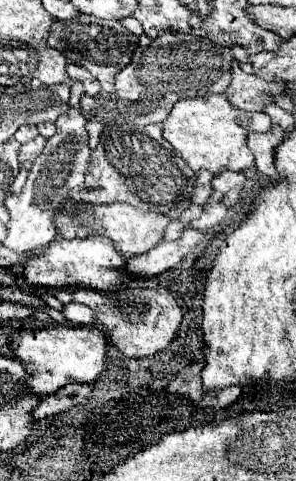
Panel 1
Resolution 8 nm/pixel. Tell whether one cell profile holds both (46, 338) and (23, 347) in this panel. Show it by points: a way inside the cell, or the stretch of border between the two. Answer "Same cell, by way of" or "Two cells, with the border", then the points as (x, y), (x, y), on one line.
Same cell, by way of (34, 344)

